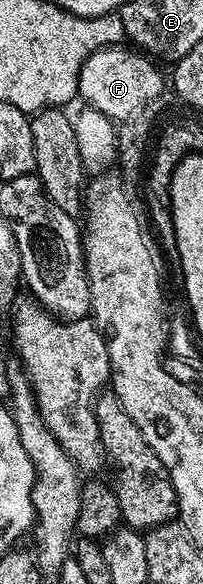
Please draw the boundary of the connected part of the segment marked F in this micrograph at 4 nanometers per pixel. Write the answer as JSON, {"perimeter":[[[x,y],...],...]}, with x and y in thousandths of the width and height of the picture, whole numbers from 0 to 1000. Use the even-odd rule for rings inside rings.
{"perimeter":[[[542,80],[473,84],[399,116],[394,164],[419,164],[414,178],[498,190],[562,209],[596,211],[695,192],[700,183],[798,164],[793,151],[823,139],[793,134],[759,106],[709,89],[670,82]]]}

